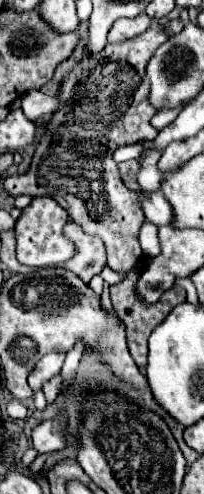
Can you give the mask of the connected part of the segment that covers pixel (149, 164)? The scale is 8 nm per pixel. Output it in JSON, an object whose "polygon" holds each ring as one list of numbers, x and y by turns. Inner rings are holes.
{"polygon":[[145,142,145,154,147,158,141,160,141,168,137,172,137,182,142,191,155,192,161,188,162,173,157,168,157,163,163,152,157,152,153,142]]}

